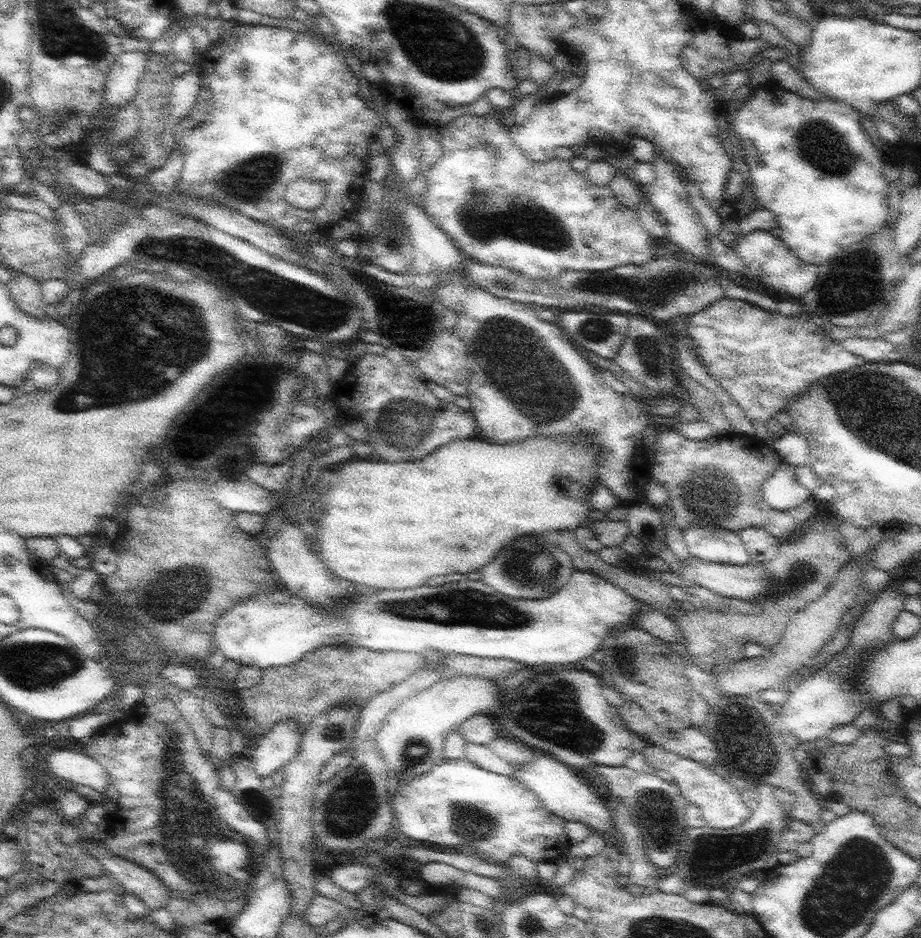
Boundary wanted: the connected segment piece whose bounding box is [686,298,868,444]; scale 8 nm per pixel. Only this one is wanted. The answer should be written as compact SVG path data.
M722 298L710 304L700 312L692 314L688 327L688 337L694 339L698 349L698 359L706 365L708 373L714 375L724 390L738 401L746 417L754 426L755 435L766 443L774 444L775 440L767 430L768 422L778 412L786 410L788 401L794 401L810 385L829 376L839 376L841 372L856 370L866 358L848 352L841 342L832 340L830 334L812 321L812 315L802 312L799 316L785 316L778 311L770 311L756 303L734 298Z

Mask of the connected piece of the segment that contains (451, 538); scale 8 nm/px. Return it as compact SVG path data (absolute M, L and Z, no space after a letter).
M585 435L576 439L556 439L555 437L538 436L537 438L523 439L519 442L507 444L493 444L489 441L471 439L454 440L454 443L440 448L432 455L408 464L384 464L384 462L365 462L358 458L342 462L335 475L331 475L326 481L326 489L321 502L326 504L318 505L320 516L318 516L318 532L316 532L317 558L326 566L328 571L332 570L338 578L344 578L354 584L364 584L375 590L406 590L418 588L428 584L435 576L447 575L450 573L462 573L467 575L473 571L479 571L486 567L501 552L508 543L522 535L534 535L546 533L551 534L556 530L575 531L582 526L587 526L588 515L592 512L590 506L591 485L598 480L596 472L597 452L599 447L593 442L593 437Z

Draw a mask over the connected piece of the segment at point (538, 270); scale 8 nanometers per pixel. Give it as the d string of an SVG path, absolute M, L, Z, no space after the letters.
M492 109L489 114L485 116L463 115L454 118L452 122L445 122L440 128L440 143L442 144L443 153L438 160L432 165L432 168L425 172L424 178L426 180L426 188L420 199L422 207L434 220L434 223L440 227L443 232L450 235L454 240L456 246L467 258L476 259L482 264L490 264L492 266L504 266L510 268L520 274L526 274L532 282L536 280L556 280L560 278L562 272L566 270L578 270L578 272L602 272L618 268L618 266L626 266L628 264L646 264L646 262L656 257L654 246L656 245L656 238L654 238L646 228L642 225L640 218L634 209L630 209L618 202L611 186L606 184L598 186L590 182L588 173L586 171L577 172L572 166L571 160L558 160L554 157L552 160L546 162L534 162L530 160L510 138L508 134L508 127L501 120L501 115L498 109Z

